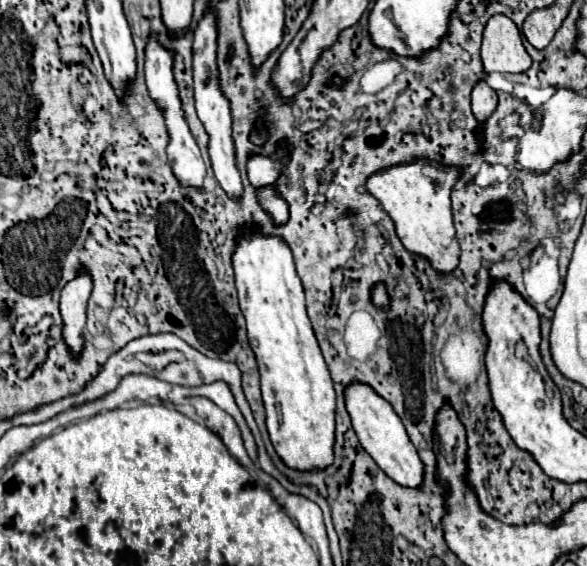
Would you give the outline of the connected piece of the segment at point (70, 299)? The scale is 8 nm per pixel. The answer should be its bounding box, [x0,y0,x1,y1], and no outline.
[60,266,92,354]

